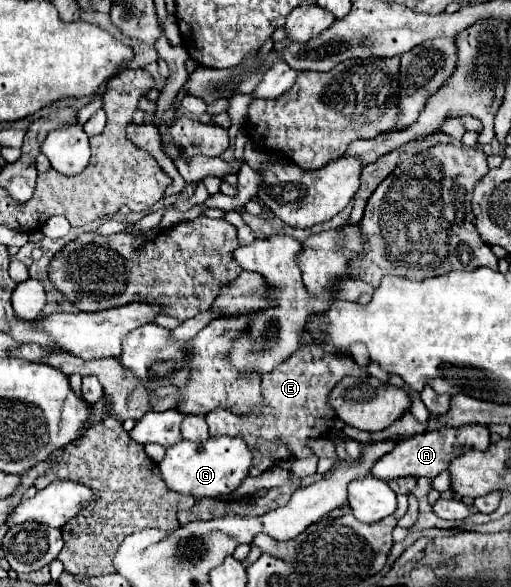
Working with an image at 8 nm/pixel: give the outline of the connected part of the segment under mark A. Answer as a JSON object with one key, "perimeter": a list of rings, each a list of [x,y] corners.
{"perimeter":[[[472,424],[472,426],[460,426],[460,428],[446,428],[442,426],[440,430],[416,434],[402,438],[400,444],[394,446],[392,452],[388,452],[376,466],[372,468],[372,476],[382,478],[382,480],[392,480],[392,478],[402,478],[402,476],[424,476],[424,478],[434,478],[440,472],[448,470],[448,464],[458,458],[460,454],[466,454],[468,450],[488,450],[490,446],[490,432],[486,426]]]}

